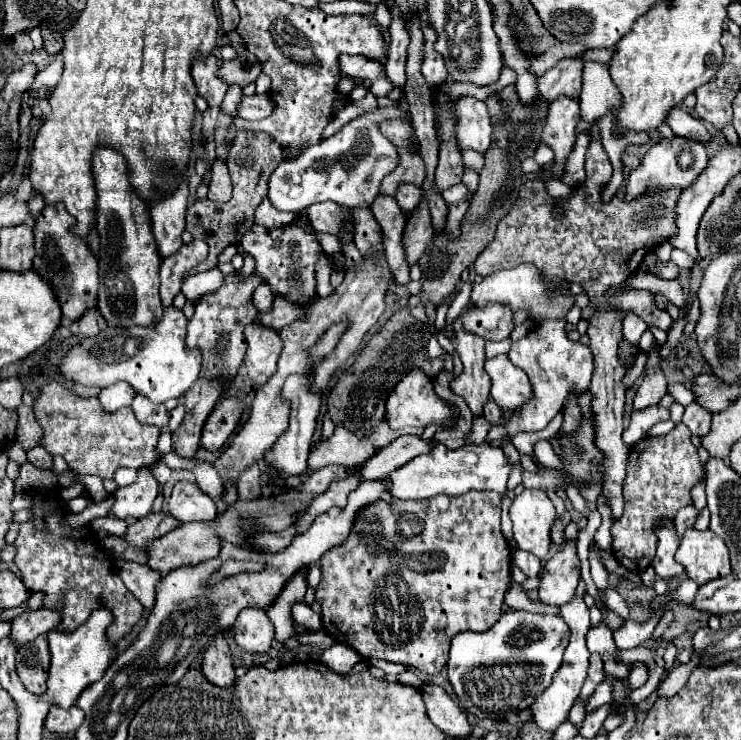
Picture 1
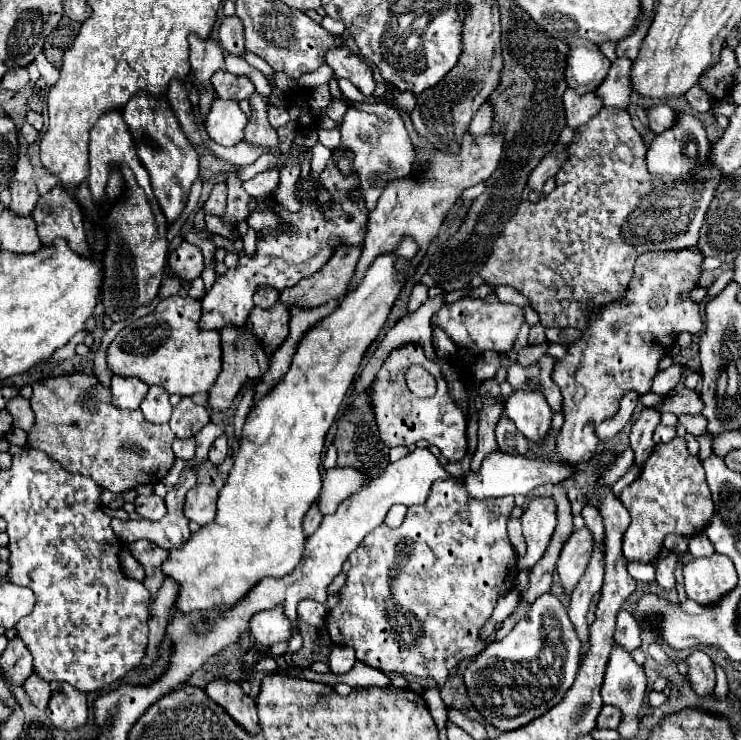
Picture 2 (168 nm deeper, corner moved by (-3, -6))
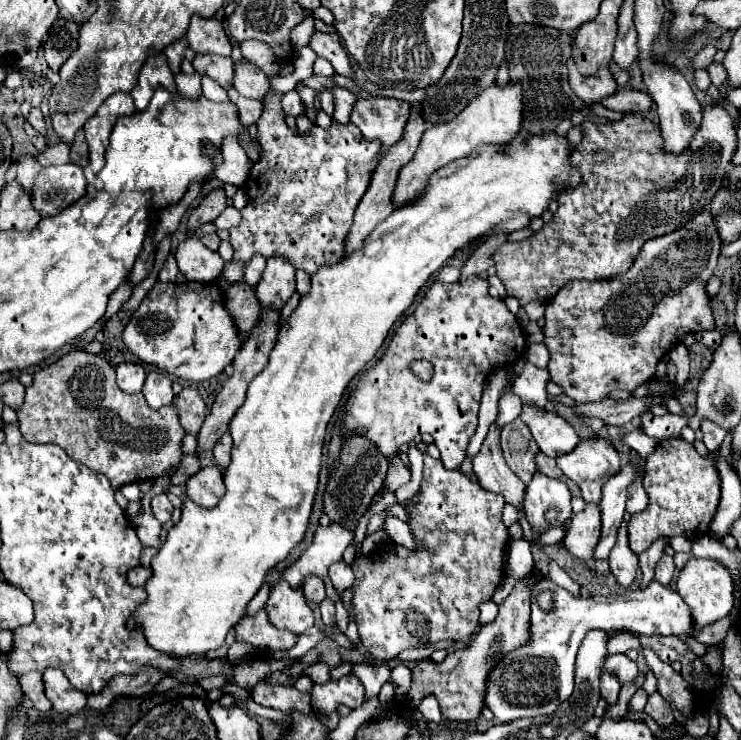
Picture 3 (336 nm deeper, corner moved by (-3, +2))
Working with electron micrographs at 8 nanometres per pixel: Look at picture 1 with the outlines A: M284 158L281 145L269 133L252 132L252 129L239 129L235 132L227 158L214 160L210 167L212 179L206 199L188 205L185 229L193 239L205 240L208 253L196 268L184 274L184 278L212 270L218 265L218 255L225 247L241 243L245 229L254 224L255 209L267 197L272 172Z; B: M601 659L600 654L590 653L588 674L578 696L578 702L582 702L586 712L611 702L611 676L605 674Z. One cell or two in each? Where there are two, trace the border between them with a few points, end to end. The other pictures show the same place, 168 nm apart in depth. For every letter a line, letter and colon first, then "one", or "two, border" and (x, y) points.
A: two, border (224, 159), (223, 161), (231, 182), (230, 197), (223, 202), (206, 199)
B: two, border (606, 675), (604, 680), (587, 699), (585, 706)

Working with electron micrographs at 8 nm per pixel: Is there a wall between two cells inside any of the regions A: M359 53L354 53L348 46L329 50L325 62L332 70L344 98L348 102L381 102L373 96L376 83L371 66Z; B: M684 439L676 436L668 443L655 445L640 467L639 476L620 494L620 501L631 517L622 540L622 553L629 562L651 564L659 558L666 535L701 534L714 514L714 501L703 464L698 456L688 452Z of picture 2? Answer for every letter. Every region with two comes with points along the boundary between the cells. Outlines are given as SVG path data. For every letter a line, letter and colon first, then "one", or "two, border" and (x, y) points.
A: two, border (336, 79), (338, 77), (346, 77), (362, 93), (371, 96)
B: one

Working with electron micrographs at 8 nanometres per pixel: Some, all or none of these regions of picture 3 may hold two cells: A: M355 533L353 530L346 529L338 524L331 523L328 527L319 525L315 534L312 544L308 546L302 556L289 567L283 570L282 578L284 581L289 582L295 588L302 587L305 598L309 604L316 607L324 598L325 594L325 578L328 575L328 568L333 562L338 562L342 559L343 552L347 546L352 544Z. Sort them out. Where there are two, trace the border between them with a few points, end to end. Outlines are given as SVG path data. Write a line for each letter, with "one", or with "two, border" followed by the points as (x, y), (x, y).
A: two, border (323, 581), (313, 575), (309, 576), (302, 586)

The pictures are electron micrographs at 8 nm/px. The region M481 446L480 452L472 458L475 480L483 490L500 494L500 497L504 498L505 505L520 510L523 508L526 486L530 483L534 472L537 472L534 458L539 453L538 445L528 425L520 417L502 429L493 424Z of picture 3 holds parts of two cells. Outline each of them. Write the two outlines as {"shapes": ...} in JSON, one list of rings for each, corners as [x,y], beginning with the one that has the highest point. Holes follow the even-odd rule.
{"shapes":[[[[520,417],[501,429],[500,449],[510,470],[527,486],[537,472],[534,458],[539,448],[528,425]]],[[[493,424],[488,431],[480,452],[473,458],[474,478],[487,492],[500,494],[505,505],[523,508],[526,486],[513,470],[510,470],[500,449],[501,429]]]]}

